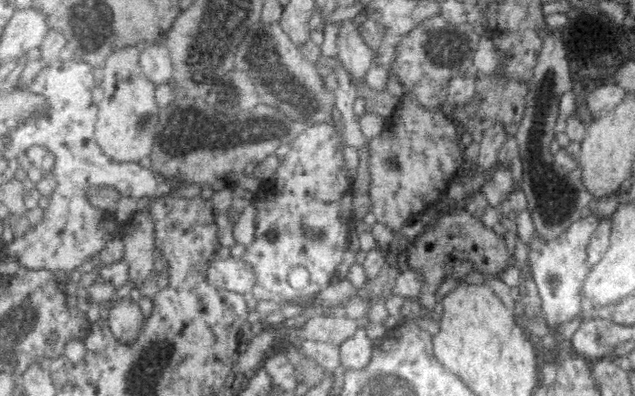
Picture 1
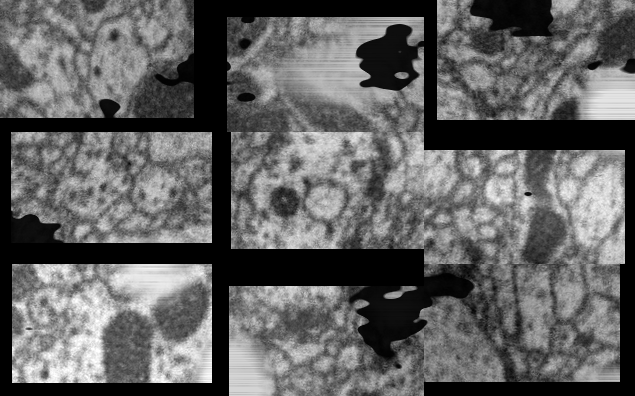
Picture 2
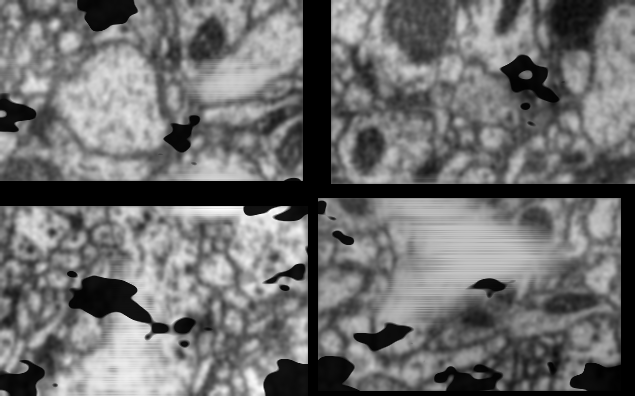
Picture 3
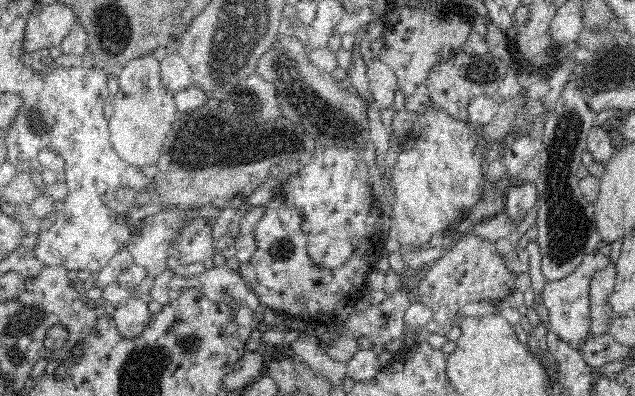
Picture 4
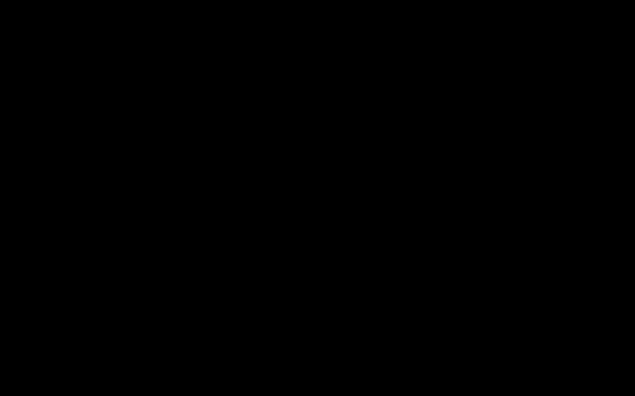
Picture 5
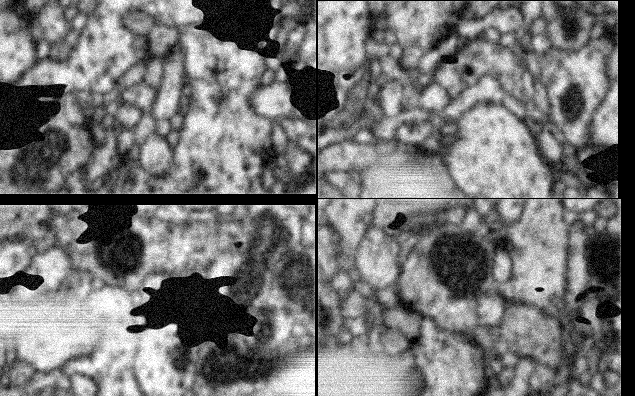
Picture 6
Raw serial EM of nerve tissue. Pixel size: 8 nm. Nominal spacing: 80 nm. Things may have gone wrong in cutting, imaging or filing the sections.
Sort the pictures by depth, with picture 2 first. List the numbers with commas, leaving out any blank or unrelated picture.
2, 4, 1, 6, 3

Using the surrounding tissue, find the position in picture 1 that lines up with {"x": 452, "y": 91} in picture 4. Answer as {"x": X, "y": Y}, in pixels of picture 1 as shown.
{"x": 427, "y": 72}

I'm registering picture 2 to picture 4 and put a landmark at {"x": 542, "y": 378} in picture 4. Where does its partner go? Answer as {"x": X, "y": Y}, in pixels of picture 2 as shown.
{"x": 500, "y": 362}

